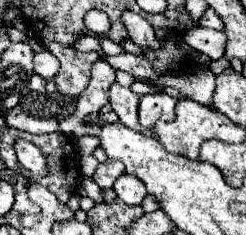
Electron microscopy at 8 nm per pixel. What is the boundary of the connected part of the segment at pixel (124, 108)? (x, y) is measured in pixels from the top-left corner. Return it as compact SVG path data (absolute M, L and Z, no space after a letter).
M117 81L111 85L109 89L109 103L113 107L113 111L119 115L119 121L129 127L129 129L135 129L135 131L141 131L141 133L147 133L147 135L153 135L153 131L145 131L139 121L137 121L137 107L139 107L139 99L141 95L133 93L131 89L125 89L121 87Z

